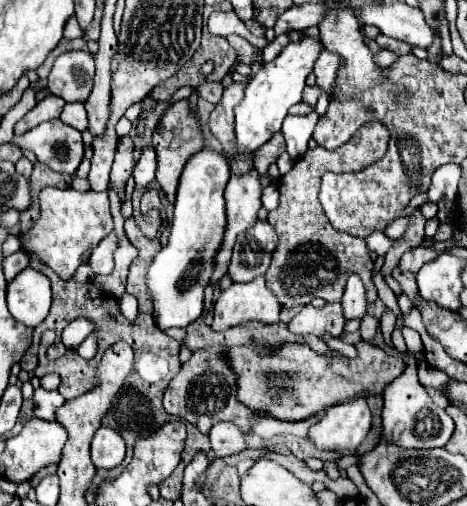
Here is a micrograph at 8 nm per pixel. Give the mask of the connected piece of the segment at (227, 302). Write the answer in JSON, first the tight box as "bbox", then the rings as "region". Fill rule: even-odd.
{"bbox":[211,275,281,331],"region":[[[261,275],[249,283],[233,283],[229,289],[221,291],[219,299],[215,301],[211,327],[215,331],[223,331],[251,319],[277,323],[279,311],[281,303],[267,289],[265,275]]]}

